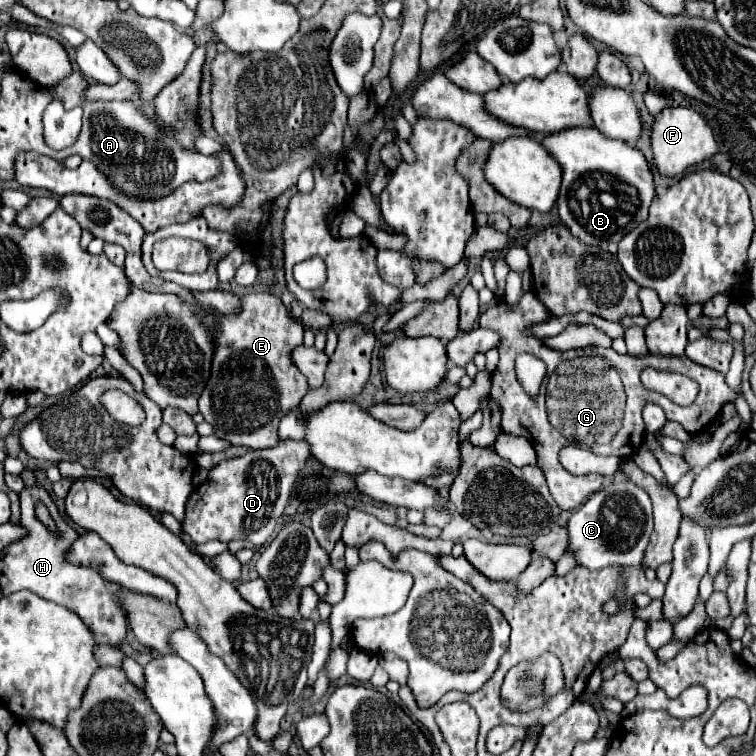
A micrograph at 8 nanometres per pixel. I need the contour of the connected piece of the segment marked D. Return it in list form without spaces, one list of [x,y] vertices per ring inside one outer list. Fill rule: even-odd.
[[[279,441],[273,449],[247,451],[241,457],[221,461],[209,471],[207,479],[193,489],[183,521],[185,533],[195,543],[213,539],[225,543],[233,539],[245,539],[253,545],[267,543],[285,511],[295,477],[309,457],[303,441]]]

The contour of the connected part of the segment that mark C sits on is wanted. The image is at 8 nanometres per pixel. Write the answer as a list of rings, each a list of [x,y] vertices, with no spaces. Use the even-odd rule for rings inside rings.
[[[625,479],[613,481],[601,491],[593,493],[567,521],[569,529],[569,551],[575,553],[579,565],[591,571],[603,569],[605,565],[621,563],[629,567],[643,567],[643,555],[653,529],[651,497],[643,487]]]

